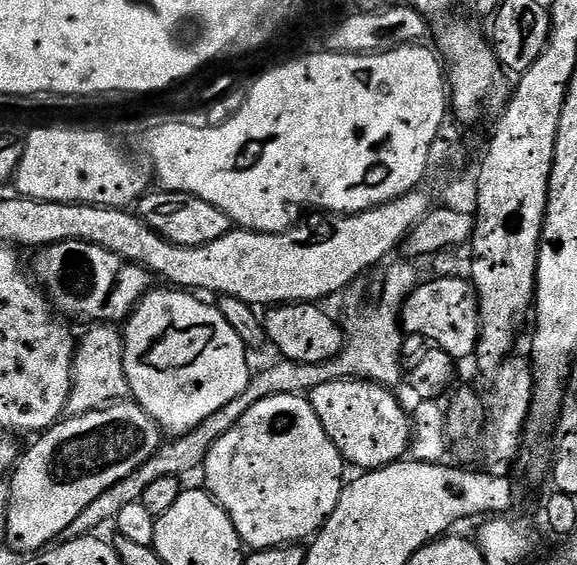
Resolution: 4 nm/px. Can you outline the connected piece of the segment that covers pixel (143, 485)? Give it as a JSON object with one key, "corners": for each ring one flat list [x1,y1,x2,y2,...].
{"corners":[[407,259,390,262,386,267,377,266,365,277,366,289,369,291,381,291,381,296,374,303,364,303,361,300,361,294,364,293,364,283,358,281,349,284,344,292,345,298,345,319,343,326,345,328,345,344,340,355,335,361,328,363,299,363,291,362,286,359,278,360,277,364,259,372,250,378,247,389,235,398,229,401,223,409,211,414,207,420,201,422,194,431,188,434,178,436,169,442,166,442,160,450,150,457,147,462,128,474,123,481,117,482,107,489,106,493,101,493,88,507,75,517,71,525,64,531,62,538,64,540,79,539,84,535,92,534,97,527,112,522,124,506,140,502,140,499,147,491,147,486,154,481,159,481,165,476,182,476,183,473,197,470,204,466,207,453,211,445,223,435,229,432,243,414,251,407,258,404,259,401,267,397,277,395,295,395,306,392,309,379,307,373,319,373,322,380,328,381,338,377,346,379,368,379,370,383,380,383,382,385,394,385,393,383,402,382,403,365,401,369,401,350,405,347,406,336,403,334,401,325,401,310,405,304,405,299,421,282,418,267,414,262]]}

